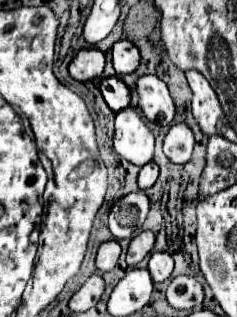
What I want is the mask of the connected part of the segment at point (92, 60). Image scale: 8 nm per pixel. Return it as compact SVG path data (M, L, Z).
M85 48L85 50L79 50L75 54L75 58L71 60L69 74L75 80L87 82L87 80L93 80L93 78L101 76L103 66L105 66L105 54L97 48Z

